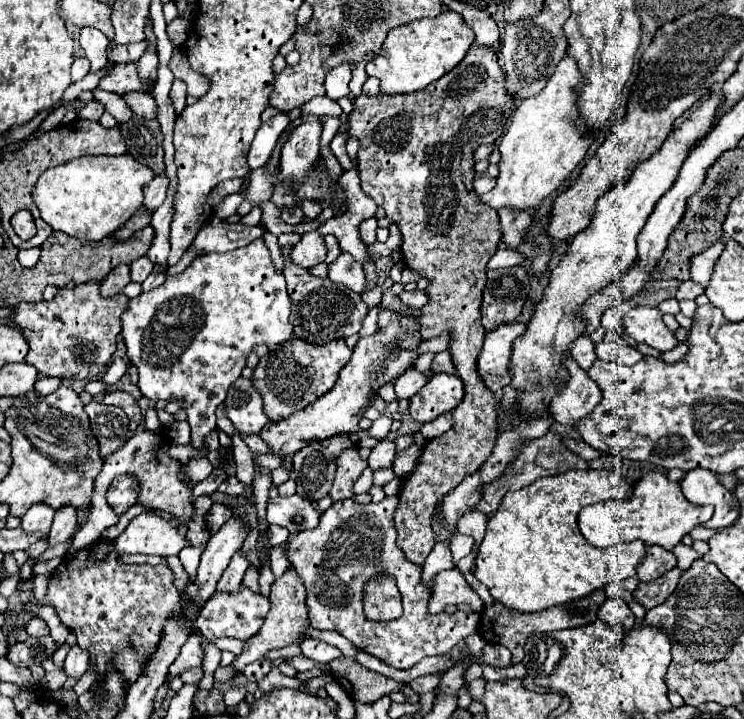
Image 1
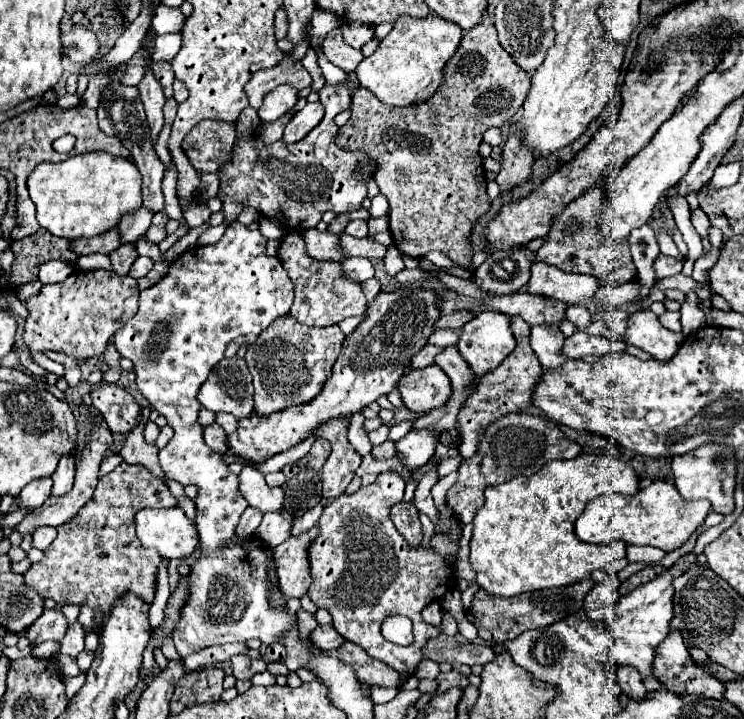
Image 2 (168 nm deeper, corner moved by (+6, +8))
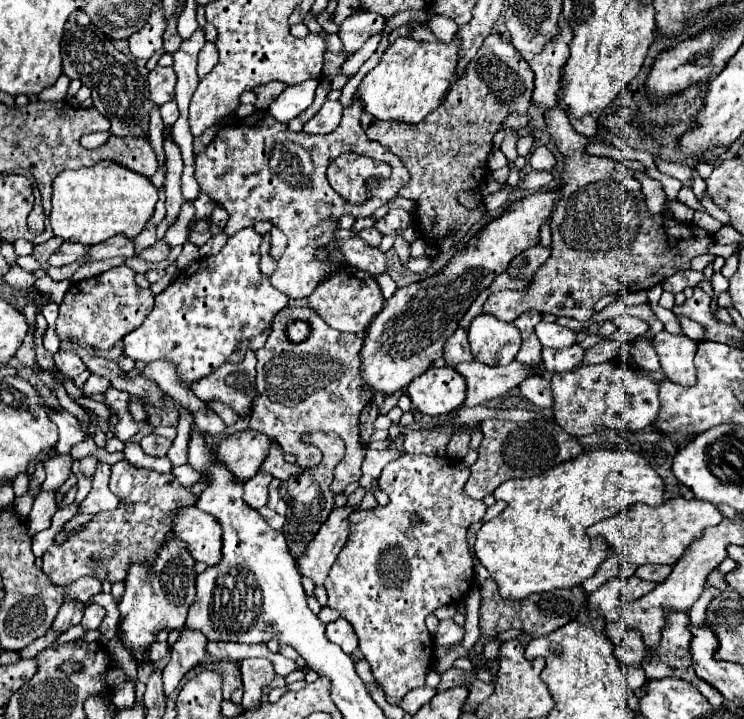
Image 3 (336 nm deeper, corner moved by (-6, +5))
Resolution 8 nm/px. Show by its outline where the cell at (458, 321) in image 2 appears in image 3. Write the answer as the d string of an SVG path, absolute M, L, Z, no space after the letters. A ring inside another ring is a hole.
M556 108L546 124L554 144L566 158L560 186L562 196L550 218L552 254L528 288L490 294L482 306L484 314L514 322L522 312L536 310L584 322L592 318L594 304L602 296L648 290L674 272L688 270L688 262L704 254L714 242L706 230L694 224L678 224L668 216L650 216L644 206L640 182L622 162L586 154L582 150L586 138L572 128L562 108Z

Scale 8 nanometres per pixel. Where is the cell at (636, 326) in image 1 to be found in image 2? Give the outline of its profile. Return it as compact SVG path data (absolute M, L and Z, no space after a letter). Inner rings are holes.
M644 309L630 315L628 329L622 333L620 341L646 351L656 361L668 363L678 353L684 335L664 329L658 317L650 309Z

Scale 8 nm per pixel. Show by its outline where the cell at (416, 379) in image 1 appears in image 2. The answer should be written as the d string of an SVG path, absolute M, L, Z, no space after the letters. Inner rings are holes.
M426 345L414 359L412 359L412 367L414 369L422 369L422 367L428 367L434 363L434 357L442 351L442 347L436 347L436 345Z

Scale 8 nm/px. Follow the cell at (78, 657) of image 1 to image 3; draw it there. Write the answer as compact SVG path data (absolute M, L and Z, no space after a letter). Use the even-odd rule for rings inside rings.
M90 604L90 606L84 610L84 616L82 616L82 622L80 622L80 624L82 624L86 630L96 630L96 628L100 626L102 618L104 618L104 608L98 606L98 604Z

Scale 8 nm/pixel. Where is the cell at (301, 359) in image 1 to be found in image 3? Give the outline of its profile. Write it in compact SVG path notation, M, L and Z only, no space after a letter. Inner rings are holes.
M284 308L284 312L276 314L264 348L256 352L256 388L260 396L252 404L250 428L272 436L272 440L276 440L284 452L296 456L296 464L302 468L316 466L322 460L322 452L304 442L302 436L316 430L336 432L346 444L346 456L344 462L336 466L336 476L332 482L334 496L342 494L348 484L360 480L360 468L366 458L366 448L360 444L358 436L359 417L362 408L370 404L372 394L360 380L360 348L362 338L350 332L332 330L310 308ZM298 320L308 322L310 334L304 342L296 344L288 338L288 326Z

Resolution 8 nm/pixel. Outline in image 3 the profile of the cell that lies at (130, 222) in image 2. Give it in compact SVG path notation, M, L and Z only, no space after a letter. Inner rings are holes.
M118 234L106 242L92 246L92 252L88 252L88 260L106 260L112 256L134 256L134 240L124 234Z

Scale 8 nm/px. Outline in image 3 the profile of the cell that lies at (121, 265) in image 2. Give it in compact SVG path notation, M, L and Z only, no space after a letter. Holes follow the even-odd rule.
M158 240L154 246L142 250L140 258L144 258L146 262L162 262L168 254L170 254L170 246L164 240Z

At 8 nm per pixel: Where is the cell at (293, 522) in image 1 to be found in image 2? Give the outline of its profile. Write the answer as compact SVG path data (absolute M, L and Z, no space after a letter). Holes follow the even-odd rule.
M225 455L226 463L231 464L240 461L243 465L242 473L238 475L238 489L248 501L248 505L260 509L262 513L276 511L282 513L282 503L284 503L284 491L280 487L268 487L264 481L264 475L258 469L252 469L246 460L234 455Z

